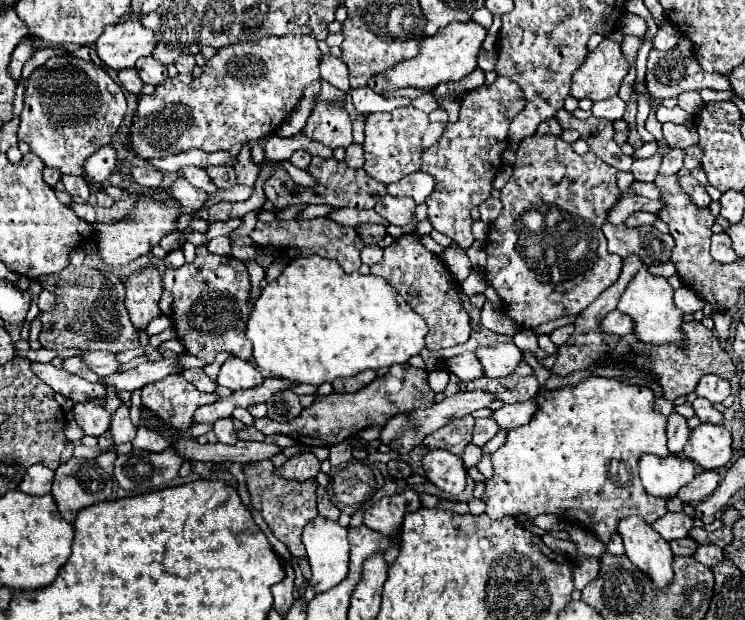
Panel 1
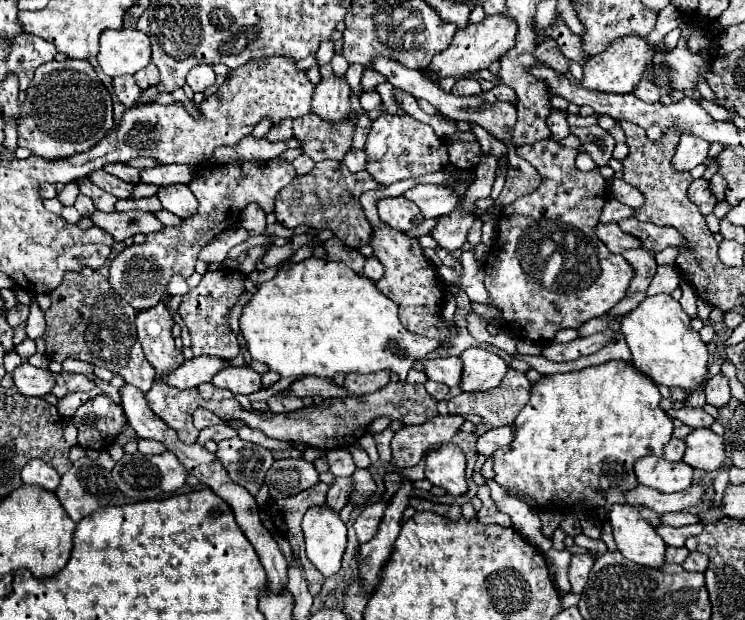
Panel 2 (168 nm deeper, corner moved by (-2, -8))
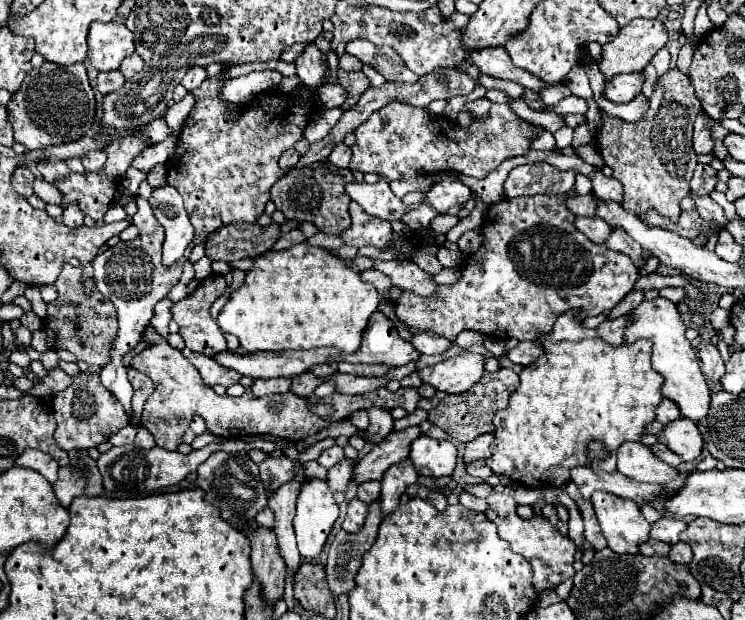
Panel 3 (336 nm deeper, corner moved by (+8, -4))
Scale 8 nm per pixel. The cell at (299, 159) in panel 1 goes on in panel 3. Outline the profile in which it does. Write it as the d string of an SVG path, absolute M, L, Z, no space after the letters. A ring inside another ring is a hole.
M290 148L290 150L286 150L286 152L280 156L280 168L282 168L282 170L290 170L290 168L294 168L294 166L298 164L298 160L300 160L300 154L298 154L294 148Z

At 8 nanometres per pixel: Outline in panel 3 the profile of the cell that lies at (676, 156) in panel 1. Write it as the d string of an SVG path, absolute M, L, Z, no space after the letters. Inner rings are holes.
M698 114L696 122L694 122L694 152L696 154L710 154L714 142L712 142L712 136L710 136L710 130L706 126L706 120L702 114Z

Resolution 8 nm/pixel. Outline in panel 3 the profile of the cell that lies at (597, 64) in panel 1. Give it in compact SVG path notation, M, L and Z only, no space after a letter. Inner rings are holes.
M632 20L628 26L620 28L618 36L602 46L600 60L596 62L600 66L600 72L606 82L610 82L618 74L630 74L636 70L644 70L644 66L652 60L652 56L666 44L668 34L664 30L664 24L658 20Z

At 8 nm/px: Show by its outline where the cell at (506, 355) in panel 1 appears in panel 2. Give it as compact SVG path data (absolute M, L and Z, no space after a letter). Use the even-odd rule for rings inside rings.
M468 348L460 354L460 360L462 378L458 388L462 392L480 392L496 388L502 382L504 372L508 372L504 358L484 348Z

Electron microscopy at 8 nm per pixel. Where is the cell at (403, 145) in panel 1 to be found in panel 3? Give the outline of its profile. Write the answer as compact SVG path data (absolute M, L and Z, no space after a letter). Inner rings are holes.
M390 102L354 132L356 144L352 146L350 170L362 174L376 172L386 180L414 178L432 172L462 172L474 178L484 178L506 158L526 154L530 150L528 140L540 130L540 126L520 120L508 104L494 104L484 120L472 120L470 128L463 128L447 122L444 116L428 114L422 108Z

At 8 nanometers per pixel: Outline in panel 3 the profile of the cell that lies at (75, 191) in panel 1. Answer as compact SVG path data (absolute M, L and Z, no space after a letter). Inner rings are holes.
M68 204L68 206L64 208L64 224L66 224L68 228L76 228L76 226L80 226L82 222L84 222L82 210L80 210L76 204Z

